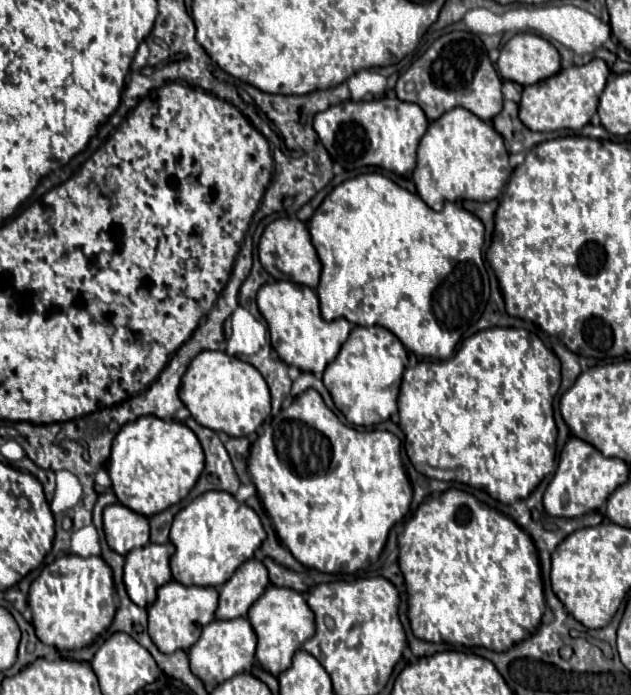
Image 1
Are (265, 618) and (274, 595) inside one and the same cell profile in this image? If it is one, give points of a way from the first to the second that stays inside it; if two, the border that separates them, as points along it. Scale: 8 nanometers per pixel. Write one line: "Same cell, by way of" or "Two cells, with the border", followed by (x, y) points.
Same cell, by way of (264, 609)

